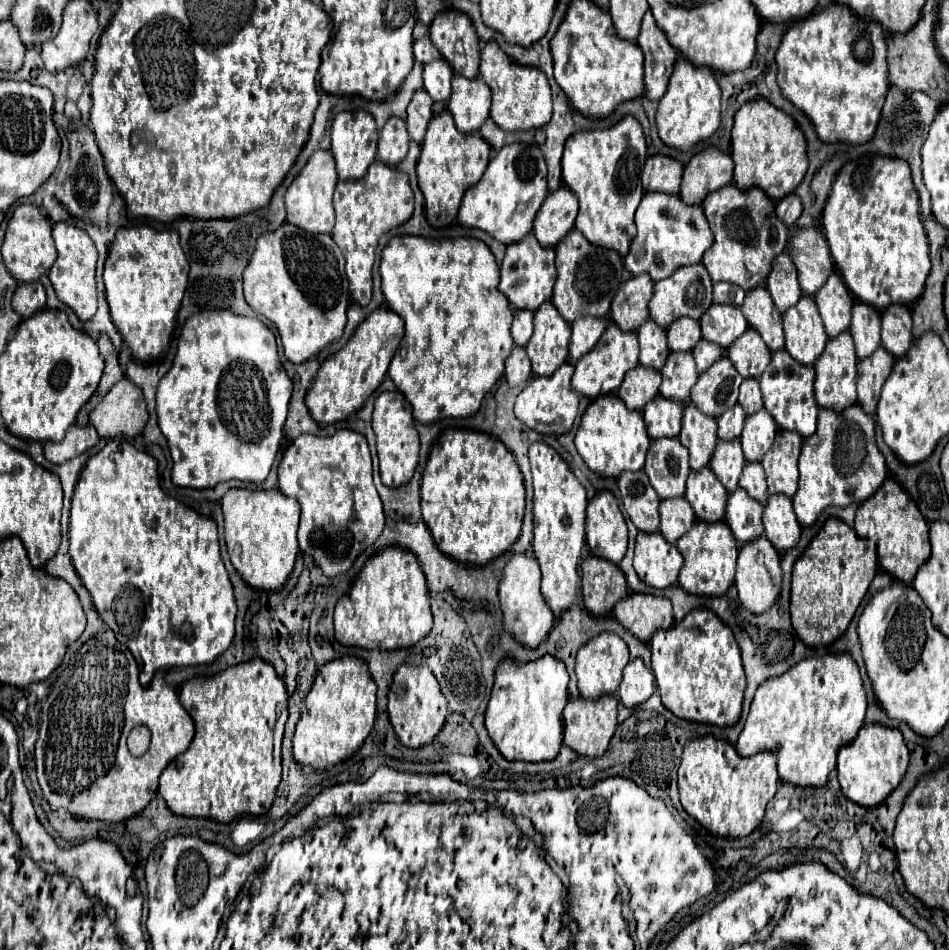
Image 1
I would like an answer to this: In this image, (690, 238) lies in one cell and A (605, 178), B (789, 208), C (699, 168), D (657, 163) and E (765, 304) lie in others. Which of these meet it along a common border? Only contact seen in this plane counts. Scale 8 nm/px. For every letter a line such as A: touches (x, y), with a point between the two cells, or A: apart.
A: touches (635, 224)
B: apart
C: touches (686, 203)
D: touches (662, 191)
E: apart

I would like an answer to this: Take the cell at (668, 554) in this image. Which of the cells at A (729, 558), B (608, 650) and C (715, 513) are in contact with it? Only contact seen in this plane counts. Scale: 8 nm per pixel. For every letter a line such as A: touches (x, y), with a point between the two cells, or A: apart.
A: touches (683, 561)
B: apart
C: apart

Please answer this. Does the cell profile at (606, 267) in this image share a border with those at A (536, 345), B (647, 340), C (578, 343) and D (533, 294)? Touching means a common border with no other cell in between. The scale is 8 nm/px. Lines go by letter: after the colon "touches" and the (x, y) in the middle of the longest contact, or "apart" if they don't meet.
A: touches (559, 312)
B: apart
C: touches (590, 316)
D: touches (555, 272)

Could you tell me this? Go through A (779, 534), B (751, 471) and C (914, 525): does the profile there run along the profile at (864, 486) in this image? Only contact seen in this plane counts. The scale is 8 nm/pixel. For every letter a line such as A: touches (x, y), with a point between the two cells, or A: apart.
A: touches (795, 513)
B: apart
C: touches (875, 492)

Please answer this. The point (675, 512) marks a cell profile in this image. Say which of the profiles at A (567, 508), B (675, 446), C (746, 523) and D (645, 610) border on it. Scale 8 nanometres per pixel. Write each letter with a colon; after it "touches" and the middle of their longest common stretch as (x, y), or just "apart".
A: apart
B: touches (672, 497)
C: apart
D: apart

